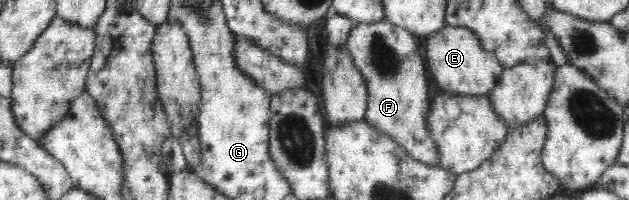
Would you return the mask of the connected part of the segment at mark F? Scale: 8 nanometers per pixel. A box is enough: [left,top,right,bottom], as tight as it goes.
[346,18,440,165]

